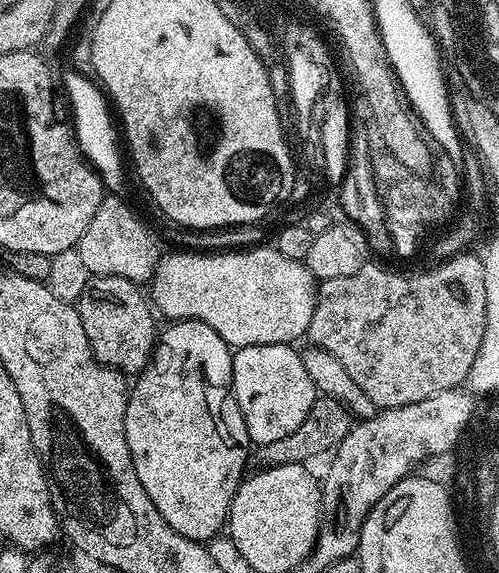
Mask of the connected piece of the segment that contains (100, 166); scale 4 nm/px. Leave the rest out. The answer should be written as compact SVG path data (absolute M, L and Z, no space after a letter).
M73 69L66 71L63 77L61 75L60 83L67 98L68 109L71 113L71 124L77 137L78 147L85 155L87 162L98 172L103 186L111 194L119 194L124 187L124 171L122 169L122 157L118 151L120 135L109 100L101 86L91 78L84 77Z

